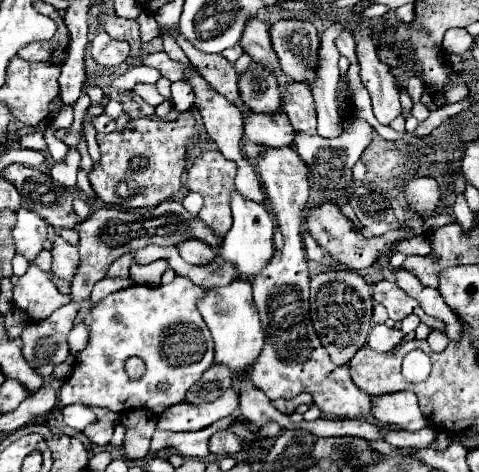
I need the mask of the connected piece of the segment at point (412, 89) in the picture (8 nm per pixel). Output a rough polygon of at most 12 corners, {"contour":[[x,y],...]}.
{"contour":[[414,75],[406,90],[413,103],[421,100],[425,84]]}

